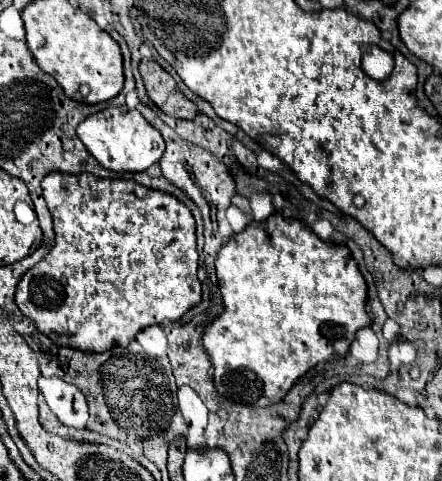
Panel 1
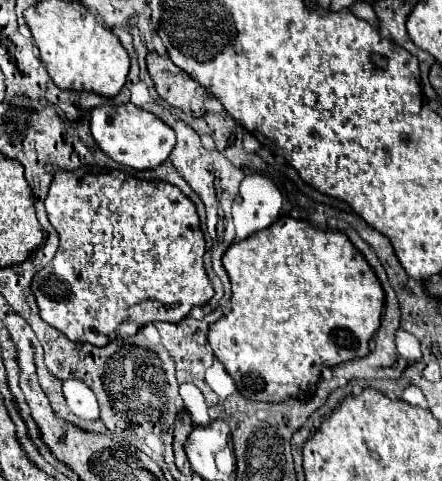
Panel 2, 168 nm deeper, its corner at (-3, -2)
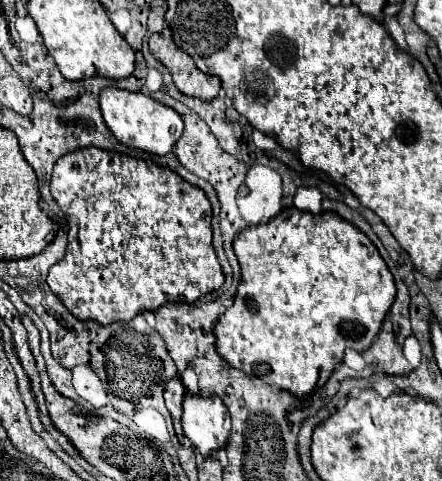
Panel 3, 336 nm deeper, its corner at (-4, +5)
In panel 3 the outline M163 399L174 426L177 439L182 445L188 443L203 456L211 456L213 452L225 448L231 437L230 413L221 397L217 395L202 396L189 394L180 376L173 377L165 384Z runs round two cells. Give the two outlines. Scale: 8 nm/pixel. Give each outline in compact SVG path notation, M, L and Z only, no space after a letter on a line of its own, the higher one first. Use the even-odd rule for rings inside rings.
M180 376L173 377L172 380L165 384L163 399L166 404L174 426L177 439L182 445L188 445L188 440L183 432L181 416L182 416L182 401L187 391L180 379Z
M187 392L182 401L181 423L188 443L203 456L211 456L213 452L225 448L231 437L230 413L221 397L217 395L202 396Z

